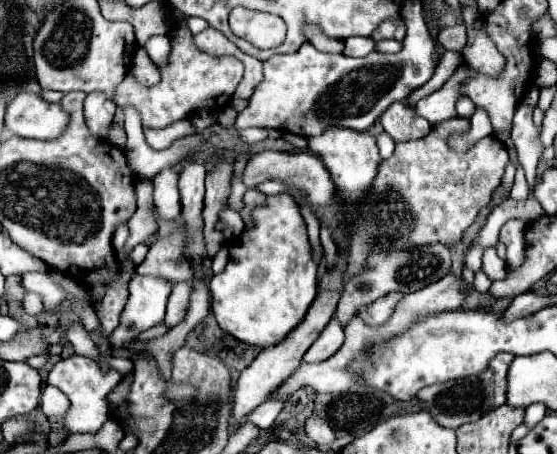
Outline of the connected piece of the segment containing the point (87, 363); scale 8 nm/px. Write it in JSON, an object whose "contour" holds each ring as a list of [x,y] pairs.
{"contour":[[[71,355],[67,359],[61,359],[53,365],[49,371],[47,383],[61,389],[69,398],[70,407],[63,415],[61,423],[69,433],[97,433],[101,425],[111,417],[109,405],[107,405],[107,395],[121,383],[121,373],[111,369],[107,373],[101,371],[101,367],[83,355]]]}

